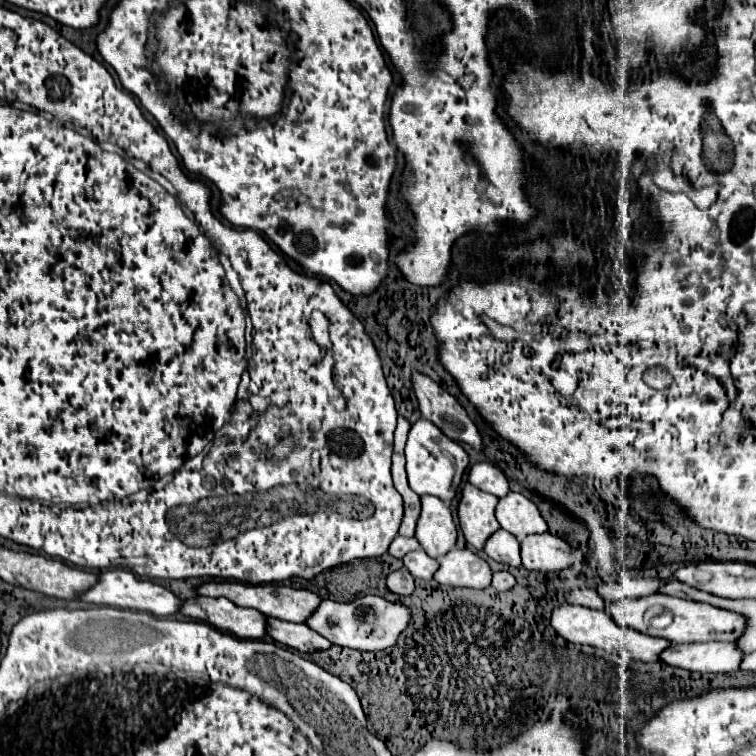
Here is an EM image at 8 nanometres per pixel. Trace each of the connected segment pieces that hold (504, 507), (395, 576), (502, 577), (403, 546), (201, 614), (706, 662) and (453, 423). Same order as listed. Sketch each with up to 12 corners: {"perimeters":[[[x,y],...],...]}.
{"perimeters":[[[517,492],[499,498],[495,516],[517,540],[547,532],[537,506]],[[401,568],[387,576],[387,588],[397,596],[415,590],[413,576]],[[511,572],[493,574],[491,586],[505,592],[515,586]],[[395,536],[389,554],[403,558],[407,552],[417,550],[415,538]],[[187,598],[181,614],[239,638],[265,638],[261,612],[227,598]],[[671,644],[659,660],[691,672],[735,672],[735,644]],[[413,374],[423,418],[483,450],[477,426],[449,392]]]}

